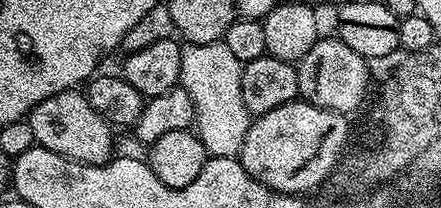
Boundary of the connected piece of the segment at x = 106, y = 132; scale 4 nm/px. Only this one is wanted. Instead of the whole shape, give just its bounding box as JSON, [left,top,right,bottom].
[27,89,114,164]

